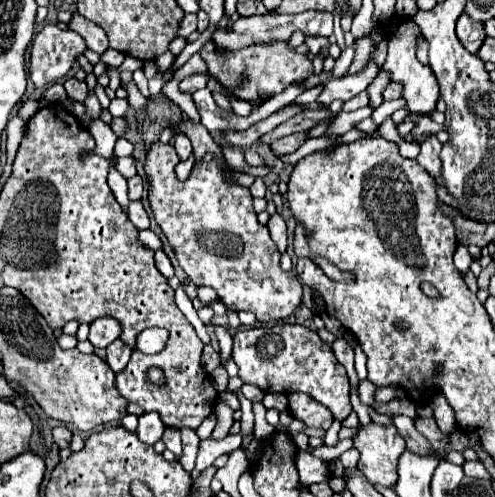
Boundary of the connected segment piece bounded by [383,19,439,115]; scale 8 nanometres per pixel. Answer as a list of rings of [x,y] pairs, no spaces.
[[[413,19],[405,21],[399,27],[399,31],[395,35],[391,35],[389,41],[387,41],[389,51],[387,51],[387,61],[383,65],[383,71],[389,71],[391,81],[397,81],[397,83],[403,85],[401,99],[405,101],[405,109],[409,111],[409,115],[429,115],[429,113],[435,111],[435,105],[437,105],[437,99],[439,99],[439,85],[437,85],[433,71],[427,65],[417,63],[417,55],[415,55],[417,37],[421,37],[421,31],[413,23]]]

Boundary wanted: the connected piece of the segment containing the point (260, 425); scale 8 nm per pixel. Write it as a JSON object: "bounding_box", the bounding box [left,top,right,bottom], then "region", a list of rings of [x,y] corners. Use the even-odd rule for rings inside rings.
{"bounding_box":[252,402,275,440],"region":[[[254,402],[252,408],[254,413],[254,437],[258,440],[271,437],[275,433],[275,428],[266,421],[266,409],[262,402]]]}

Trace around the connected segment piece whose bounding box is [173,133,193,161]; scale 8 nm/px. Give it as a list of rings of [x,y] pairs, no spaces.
[[[183,133],[175,137],[175,143],[173,143],[173,145],[175,145],[181,161],[185,161],[185,159],[191,155],[191,151],[193,151],[193,149],[191,149],[191,141],[189,141],[187,135],[183,135]]]

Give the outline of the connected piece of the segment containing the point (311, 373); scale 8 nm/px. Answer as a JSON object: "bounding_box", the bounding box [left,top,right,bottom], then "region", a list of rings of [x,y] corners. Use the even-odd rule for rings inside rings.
{"bounding_box":[233,325,351,421],"region":[[[259,325],[233,335],[233,361],[239,367],[243,383],[253,383],[265,393],[301,391],[331,409],[333,417],[343,421],[351,413],[349,379],[337,363],[331,347],[319,335],[303,325]]]}

